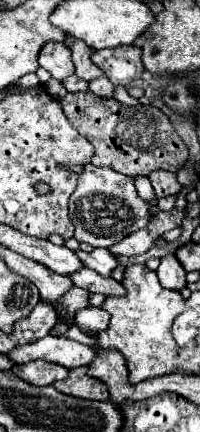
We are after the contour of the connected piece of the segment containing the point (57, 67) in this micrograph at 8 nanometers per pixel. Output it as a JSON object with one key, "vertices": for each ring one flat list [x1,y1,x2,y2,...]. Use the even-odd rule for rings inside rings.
{"vertices":[[49,42,45,44,43,52,39,54,39,66,43,66,51,78,63,82,71,74,75,74,75,64,71,60,71,52,61,42]]}

